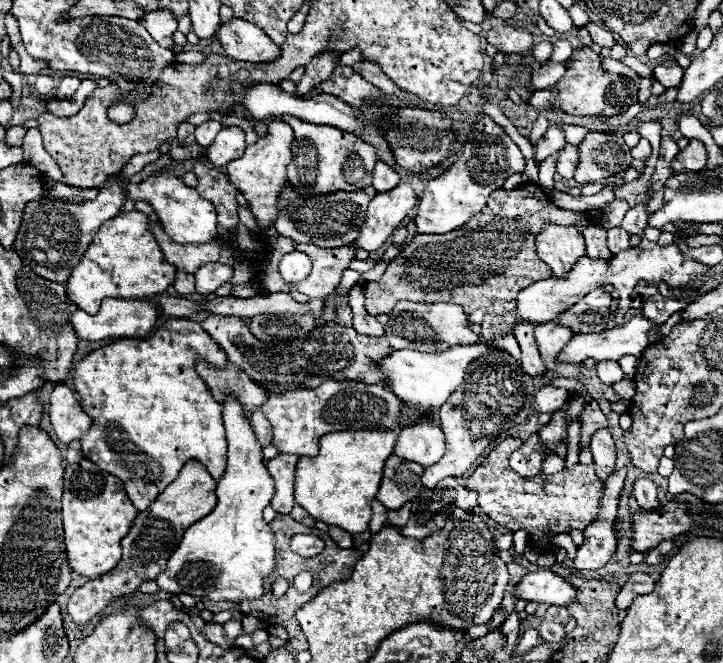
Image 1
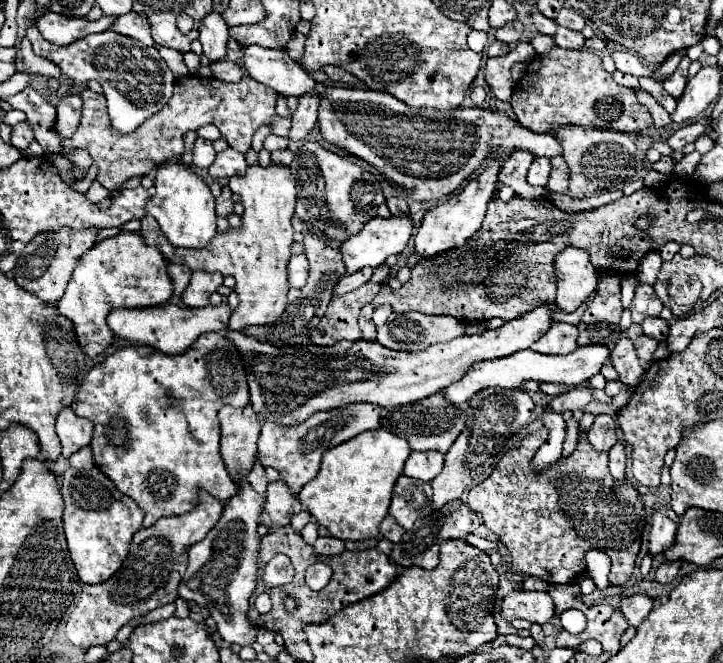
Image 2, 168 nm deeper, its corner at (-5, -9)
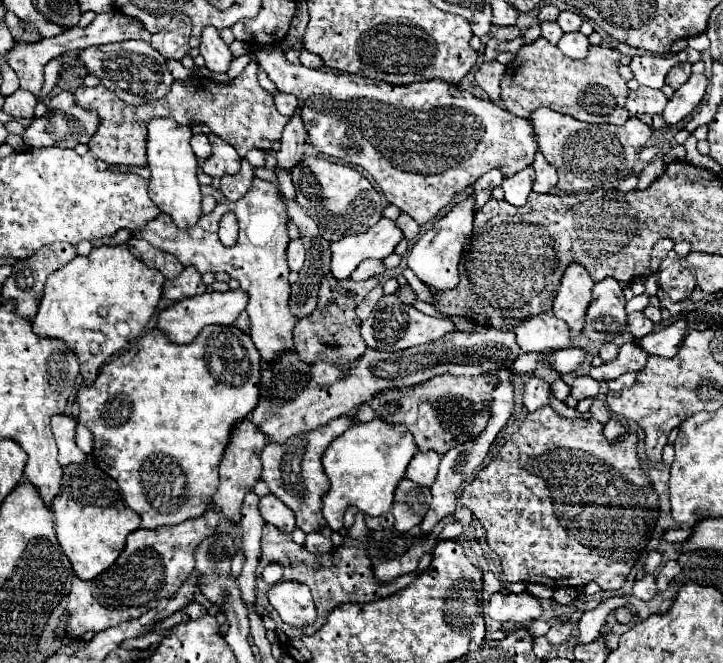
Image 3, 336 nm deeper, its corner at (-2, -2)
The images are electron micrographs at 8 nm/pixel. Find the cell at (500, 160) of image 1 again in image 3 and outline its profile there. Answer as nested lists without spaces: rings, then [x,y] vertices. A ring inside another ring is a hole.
[[[474,195],[468,197],[466,201],[454,205],[454,209],[440,221],[434,221],[432,229],[426,231],[416,241],[416,245],[410,249],[406,263],[428,289],[446,291],[446,289],[454,289],[458,285],[458,263],[462,257],[462,247],[464,247],[466,237],[472,231],[472,219],[474,219],[472,203],[474,203]]]

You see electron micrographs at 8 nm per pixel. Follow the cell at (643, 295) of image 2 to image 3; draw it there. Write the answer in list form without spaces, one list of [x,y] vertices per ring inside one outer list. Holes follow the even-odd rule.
[[[650,297],[650,305],[644,309],[644,315],[652,323],[660,323],[660,301],[658,301],[658,297]]]

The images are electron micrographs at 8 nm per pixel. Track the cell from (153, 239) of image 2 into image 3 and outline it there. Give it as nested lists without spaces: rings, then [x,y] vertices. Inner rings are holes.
[[[256,177],[250,191],[240,201],[218,201],[214,211],[202,215],[192,229],[178,229],[170,215],[162,213],[150,221],[142,233],[136,233],[136,237],[142,237],[154,247],[174,255],[184,267],[196,267],[198,273],[226,271],[232,279],[236,279],[240,287],[250,295],[246,307],[250,315],[250,337],[268,365],[294,349],[292,329],[296,325],[296,317],[288,305],[290,269],[286,265],[286,245],[290,237],[286,233],[286,205],[282,203],[282,197],[272,183]],[[226,211],[234,211],[240,223],[240,237],[234,247],[224,247],[218,239],[218,221]]]

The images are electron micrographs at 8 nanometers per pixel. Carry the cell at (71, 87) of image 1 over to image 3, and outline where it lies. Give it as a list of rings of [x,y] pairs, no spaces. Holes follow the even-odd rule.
[[[60,91],[48,103],[48,113],[42,119],[32,119],[32,125],[24,131],[26,147],[68,147],[74,149],[80,143],[88,143],[100,125],[98,113],[94,109],[84,109],[76,103],[74,95],[68,91]]]

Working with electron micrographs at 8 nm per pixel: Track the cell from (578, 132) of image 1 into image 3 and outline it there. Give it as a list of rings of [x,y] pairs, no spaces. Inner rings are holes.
[[[274,45],[260,47],[254,57],[276,83],[278,91],[298,97],[310,145],[314,145],[322,155],[348,161],[352,167],[368,171],[380,185],[388,203],[400,207],[418,225],[426,225],[434,219],[458,193],[474,185],[474,181],[490,169],[500,169],[504,179],[508,179],[532,165],[534,153],[538,151],[534,145],[534,129],[528,119],[514,117],[492,101],[478,99],[470,91],[442,79],[414,85],[392,85],[366,77],[336,75],[322,69],[308,69],[300,63],[288,63],[282,49]]]

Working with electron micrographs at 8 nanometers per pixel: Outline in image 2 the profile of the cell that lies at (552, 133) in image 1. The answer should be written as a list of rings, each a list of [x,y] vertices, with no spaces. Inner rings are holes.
[[[539,156],[533,160],[529,174],[527,174],[527,182],[531,186],[545,186],[549,180],[549,172],[551,172],[551,162],[545,156]]]

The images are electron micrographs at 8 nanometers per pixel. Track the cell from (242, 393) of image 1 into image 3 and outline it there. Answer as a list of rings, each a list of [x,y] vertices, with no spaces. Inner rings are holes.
[[[242,421],[234,433],[232,433],[232,441],[224,453],[222,465],[220,465],[220,487],[216,491],[216,495],[212,497],[212,503],[216,507],[220,507],[220,511],[232,521],[238,523],[240,521],[240,507],[244,501],[244,495],[256,485],[256,481],[260,479],[260,471],[262,471],[262,461],[260,461],[260,453],[266,445],[266,437],[262,433],[258,433],[258,429],[254,429],[254,423]]]

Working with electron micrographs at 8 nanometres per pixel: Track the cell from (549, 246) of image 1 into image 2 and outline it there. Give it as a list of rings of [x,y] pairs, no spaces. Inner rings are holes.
[[[567,246],[553,260],[557,276],[557,306],[563,312],[573,312],[595,290],[597,272],[583,248]]]

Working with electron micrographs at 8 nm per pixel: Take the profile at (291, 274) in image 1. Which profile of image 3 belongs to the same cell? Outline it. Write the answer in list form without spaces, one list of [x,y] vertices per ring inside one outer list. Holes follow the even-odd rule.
[[[290,239],[288,249],[286,249],[286,257],[288,257],[288,265],[292,271],[300,271],[304,265],[304,245],[300,239]]]

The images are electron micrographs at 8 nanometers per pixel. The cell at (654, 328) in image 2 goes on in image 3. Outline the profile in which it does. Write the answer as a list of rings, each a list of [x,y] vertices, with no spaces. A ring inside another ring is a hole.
[[[630,313],[628,315],[628,331],[634,339],[642,339],[644,335],[654,331],[654,323],[644,313]]]

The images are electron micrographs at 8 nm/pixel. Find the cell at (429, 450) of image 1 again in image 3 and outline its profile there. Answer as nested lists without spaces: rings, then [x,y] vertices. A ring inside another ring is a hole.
[[[434,451],[416,453],[414,459],[410,461],[408,469],[406,469],[406,477],[410,481],[414,481],[416,485],[432,487],[436,473],[438,473],[438,463],[440,463],[440,455]]]

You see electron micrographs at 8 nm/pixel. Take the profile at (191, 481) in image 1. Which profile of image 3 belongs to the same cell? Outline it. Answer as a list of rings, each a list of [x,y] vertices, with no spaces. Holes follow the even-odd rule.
[[[206,511],[194,521],[166,529],[138,529],[128,535],[126,549],[120,553],[116,563],[90,581],[72,577],[72,589],[68,593],[68,611],[72,635],[86,631],[104,631],[124,621],[138,619],[142,613],[156,609],[162,599],[172,597],[182,581],[194,571],[194,551],[210,535],[216,533],[218,513]]]

